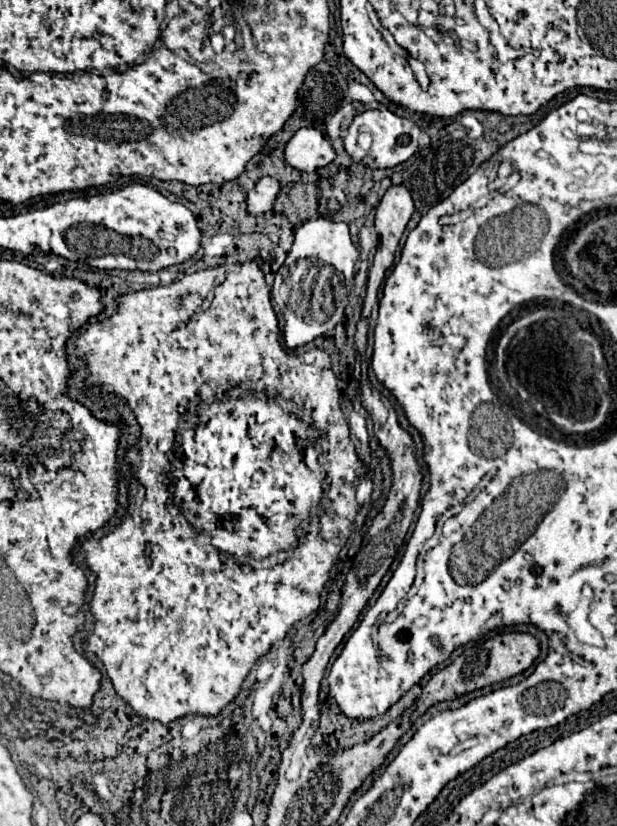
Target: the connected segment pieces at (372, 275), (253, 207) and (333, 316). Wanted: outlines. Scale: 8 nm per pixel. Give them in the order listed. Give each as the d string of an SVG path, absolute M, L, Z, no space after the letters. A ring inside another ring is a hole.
M391 186L375 208L375 228L379 232L379 246L369 268L367 284L383 284L387 268L393 264L395 250L405 232L405 226L415 206L405 186Z
M265 176L261 178L255 188L249 192L247 196L247 204L249 204L249 212L251 214L265 214L273 208L273 202L279 194L279 182Z
M317 218L317 220L303 222L295 230L295 242L291 246L291 252L287 254L287 260L279 268L273 290L271 290L273 300L277 302L277 306L281 306L281 312L285 316L283 340L289 350L295 350L299 346L313 342L317 336L327 334L343 320L343 310L347 306L347 292L353 284L353 266L357 258L359 258L359 250L351 242L349 226L345 222L331 222L325 218Z

